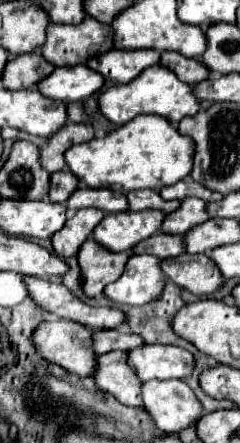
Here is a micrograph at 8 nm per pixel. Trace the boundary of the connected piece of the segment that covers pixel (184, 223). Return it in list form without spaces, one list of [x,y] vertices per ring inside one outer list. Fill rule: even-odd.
[[[183,198],[181,208],[167,214],[167,218],[163,220],[161,232],[165,232],[165,234],[185,234],[187,230],[191,230],[193,226],[197,226],[205,220],[209,220],[209,216],[205,212],[205,202],[199,200],[199,198]]]

